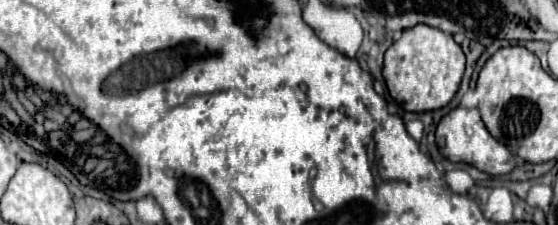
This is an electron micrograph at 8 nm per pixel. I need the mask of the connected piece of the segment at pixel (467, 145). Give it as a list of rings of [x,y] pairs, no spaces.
[[[456,107],[448,115],[444,115],[436,127],[436,145],[448,161],[470,163],[488,175],[506,175],[516,167],[516,161],[518,161],[518,157],[506,145],[500,145],[488,133],[478,109]]]

